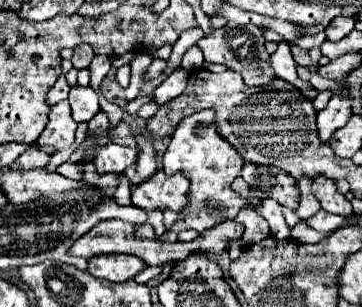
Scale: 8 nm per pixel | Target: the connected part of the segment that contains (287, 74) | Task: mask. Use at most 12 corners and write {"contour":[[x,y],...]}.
{"contour":[[285,43],[277,45],[269,65],[277,77],[315,99],[317,91],[297,77],[297,63]]}

